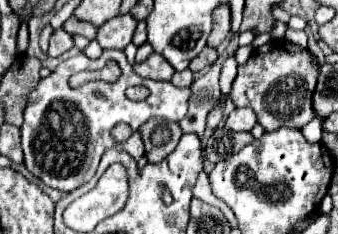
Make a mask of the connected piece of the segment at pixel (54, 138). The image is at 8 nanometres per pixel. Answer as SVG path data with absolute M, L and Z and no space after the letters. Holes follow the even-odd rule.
M105 49L99 59L89 59L83 53L71 57L33 89L25 107L25 121L21 127L21 145L25 153L25 167L41 179L45 185L59 191L73 191L87 183L97 171L97 143L113 143L111 129L117 123L127 123L135 133L125 143L115 143L115 149L127 151L135 161L143 157L143 139L139 127L153 117L179 121L185 117L191 99L191 87L175 87L171 81L143 79L133 73L125 51ZM109 59L115 59L121 67L121 77L115 83L89 81L77 89L69 87L69 77L83 69L103 69ZM131 85L145 85L151 93L145 101L129 101L125 89Z

